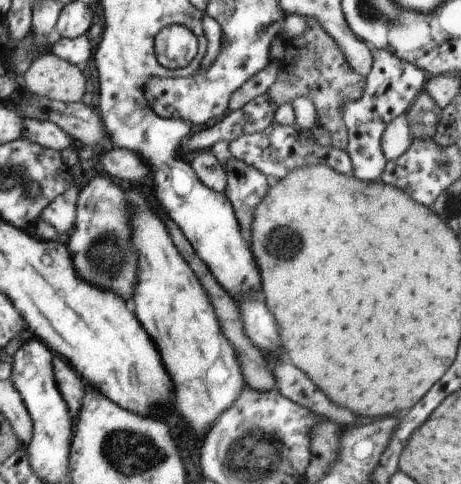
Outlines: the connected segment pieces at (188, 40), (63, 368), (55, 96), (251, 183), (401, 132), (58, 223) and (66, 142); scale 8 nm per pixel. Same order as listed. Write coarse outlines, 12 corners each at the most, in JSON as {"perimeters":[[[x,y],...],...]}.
{"perimeters":[[[185,26],[161,28],[156,60],[181,69],[199,41]],[[53,356],[55,382],[71,410],[79,414],[83,382],[73,368]],[[50,50],[31,60],[21,89],[79,103],[83,74]],[[229,142],[210,151],[224,170],[222,193],[241,230],[265,196],[261,172],[235,160]],[[402,113],[385,126],[380,147],[387,162],[414,138]],[[78,191],[56,196],[41,220],[53,226],[59,238],[73,228]],[[51,120],[24,121],[19,138],[57,152],[73,144]]]}

